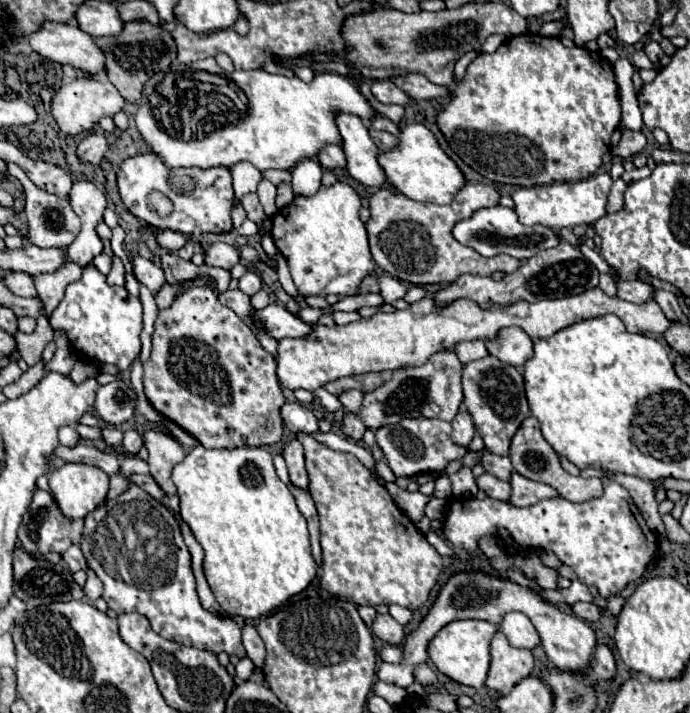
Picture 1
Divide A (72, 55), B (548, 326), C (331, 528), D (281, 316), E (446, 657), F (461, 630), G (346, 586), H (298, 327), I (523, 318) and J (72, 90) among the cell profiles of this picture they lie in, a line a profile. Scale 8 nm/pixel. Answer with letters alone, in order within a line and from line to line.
A
B I
C G
D H
E F
J

